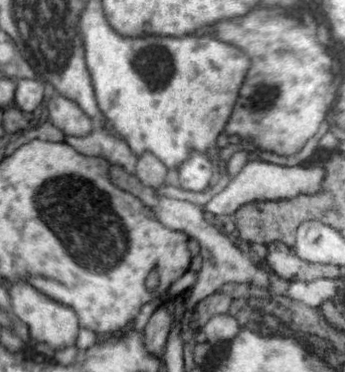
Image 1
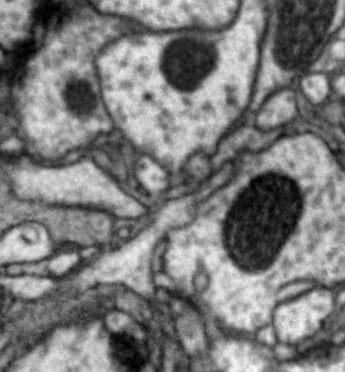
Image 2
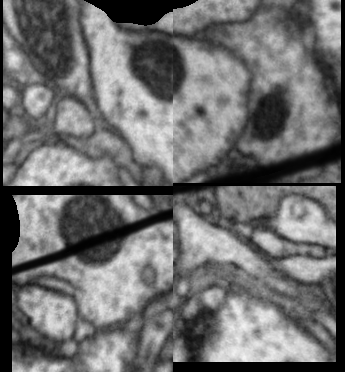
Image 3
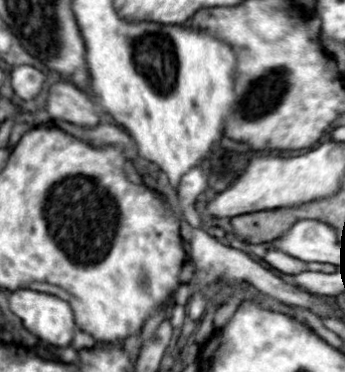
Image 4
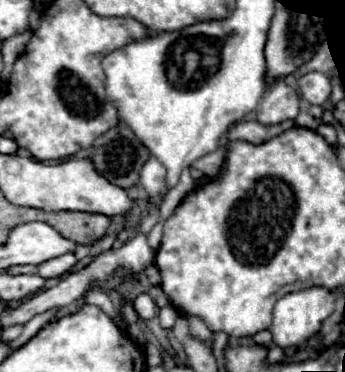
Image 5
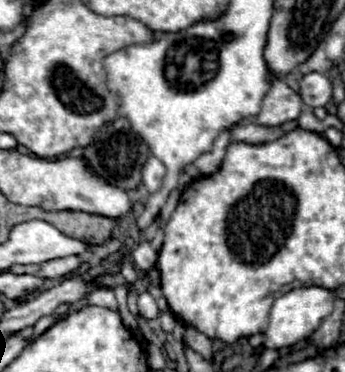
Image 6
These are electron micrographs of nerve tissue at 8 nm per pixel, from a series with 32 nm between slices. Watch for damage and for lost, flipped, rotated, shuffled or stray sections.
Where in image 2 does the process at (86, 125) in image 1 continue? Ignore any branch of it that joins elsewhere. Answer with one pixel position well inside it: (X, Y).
(281, 109)

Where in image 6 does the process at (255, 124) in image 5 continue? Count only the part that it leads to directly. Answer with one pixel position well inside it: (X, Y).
(248, 133)

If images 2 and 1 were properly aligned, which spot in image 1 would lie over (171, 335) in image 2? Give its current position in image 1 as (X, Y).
(173, 337)

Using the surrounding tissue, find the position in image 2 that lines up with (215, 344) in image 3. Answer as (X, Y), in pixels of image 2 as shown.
(115, 366)

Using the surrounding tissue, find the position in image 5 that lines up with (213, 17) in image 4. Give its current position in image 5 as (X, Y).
(118, 27)

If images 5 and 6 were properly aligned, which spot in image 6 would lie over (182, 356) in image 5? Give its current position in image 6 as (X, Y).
(180, 359)

